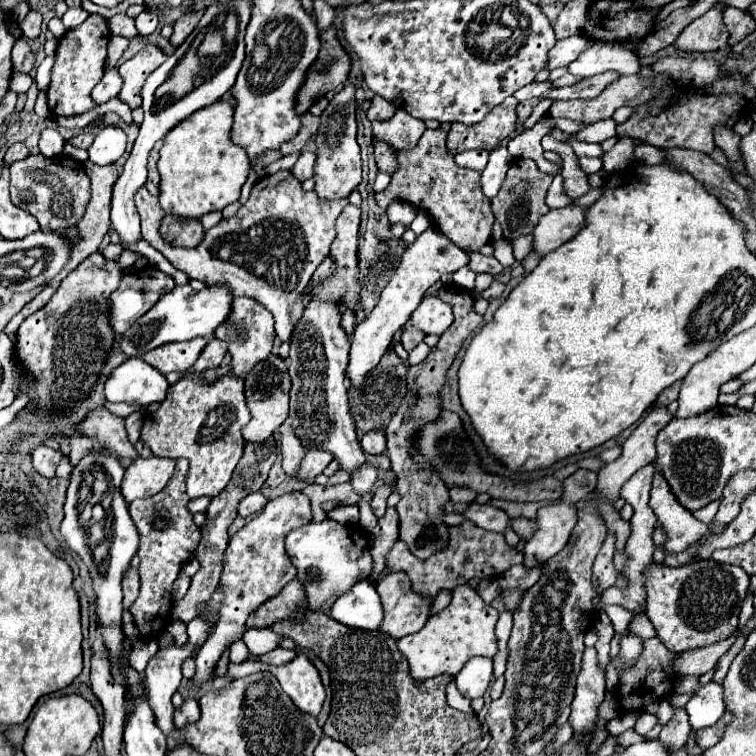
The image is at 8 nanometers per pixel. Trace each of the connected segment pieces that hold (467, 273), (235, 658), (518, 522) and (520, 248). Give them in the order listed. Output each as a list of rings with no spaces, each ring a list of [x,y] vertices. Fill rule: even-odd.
[[[463,267],[463,269],[453,273],[453,283],[463,287],[465,291],[473,291],[473,287],[475,287],[475,273],[469,267]]]
[[[242,639],[235,641],[229,647],[229,661],[231,663],[242,663],[247,660],[249,650]]]
[[[523,517],[515,519],[515,521],[511,523],[511,527],[513,527],[513,531],[519,535],[519,539],[525,541],[525,543],[527,543],[527,541],[533,537],[533,533],[537,531],[537,525],[531,523],[529,519],[523,519]]]
[[[527,235],[527,237],[519,237],[515,241],[509,241],[513,245],[513,255],[517,261],[523,261],[533,249],[533,235]]]

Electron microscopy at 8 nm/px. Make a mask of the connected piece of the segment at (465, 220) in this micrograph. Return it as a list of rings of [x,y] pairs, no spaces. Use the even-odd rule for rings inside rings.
[[[441,127],[439,129],[427,129],[421,135],[415,149],[399,151],[397,153],[397,163],[399,163],[397,171],[391,173],[391,183],[381,193],[375,193],[375,203],[381,209],[387,209],[389,203],[393,203],[393,201],[407,201],[413,207],[417,207],[419,211],[427,211],[429,217],[433,219],[433,227],[437,231],[441,231],[445,237],[449,237],[457,247],[461,247],[461,249],[463,247],[473,247],[477,251],[477,249],[481,249],[483,245],[489,243],[491,227],[495,223],[495,217],[491,213],[489,199],[481,191],[481,173],[473,171],[473,169],[459,167],[455,163],[455,159],[447,153],[445,139],[447,139],[447,131],[443,131]]]

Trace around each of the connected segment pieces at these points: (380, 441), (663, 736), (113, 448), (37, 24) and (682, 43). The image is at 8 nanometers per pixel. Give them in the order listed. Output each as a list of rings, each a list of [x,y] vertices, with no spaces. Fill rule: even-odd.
[[[369,431],[361,439],[361,447],[367,455],[383,455],[385,453],[385,433],[383,431]]]
[[[673,707],[673,717],[661,729],[657,739],[663,741],[663,745],[667,745],[671,751],[677,751],[685,745],[689,733],[691,733],[691,725],[687,721],[687,711],[683,707]]]
[[[95,407],[77,425],[75,433],[83,437],[95,437],[103,449],[107,449],[111,455],[117,455],[121,461],[129,463],[129,461],[135,461],[139,455],[127,439],[123,421],[125,421],[123,417],[113,415],[105,407]]]
[[[29,11],[29,15],[25,17],[25,21],[21,23],[21,31],[23,31],[23,37],[33,41],[39,37],[41,33],[41,13],[37,11]]]
[[[715,3],[705,15],[695,19],[675,41],[681,51],[719,51],[727,47],[727,29],[723,25],[725,3]]]

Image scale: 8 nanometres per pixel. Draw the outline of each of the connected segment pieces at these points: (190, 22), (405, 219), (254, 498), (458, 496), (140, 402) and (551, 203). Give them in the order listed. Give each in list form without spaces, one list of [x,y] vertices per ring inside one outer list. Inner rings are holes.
[[[195,11],[195,13],[189,13],[189,15],[181,15],[175,25],[173,25],[173,35],[169,37],[171,45],[179,47],[187,37],[189,33],[195,29],[195,25],[199,23],[199,17],[203,15],[203,11]]]
[[[391,205],[391,209],[387,209],[387,217],[391,223],[405,223],[407,227],[415,219],[415,215],[417,209],[411,209],[409,205]]]
[[[255,491],[255,493],[249,493],[247,497],[243,497],[239,501],[239,507],[237,507],[237,513],[259,513],[263,509],[263,503],[267,503],[267,499],[263,497],[261,491]]]
[[[453,487],[449,490],[449,494],[453,503],[471,503],[477,497],[475,491],[463,487]]]
[[[139,357],[123,361],[123,365],[113,369],[105,381],[107,401],[129,403],[137,407],[163,401],[167,389],[167,379]]]
[[[557,175],[547,191],[547,197],[545,197],[545,203],[549,209],[557,209],[557,207],[565,207],[571,199],[563,193],[563,179],[561,175]]]

